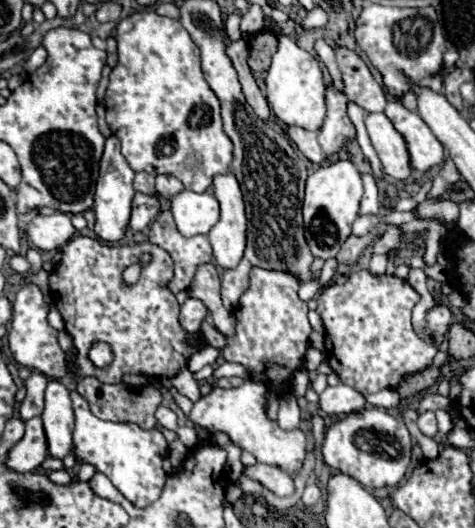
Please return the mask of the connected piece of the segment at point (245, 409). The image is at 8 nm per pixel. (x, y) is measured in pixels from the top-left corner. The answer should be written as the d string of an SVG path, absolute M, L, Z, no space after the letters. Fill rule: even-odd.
M246 379L240 387L232 387L232 389L212 387L212 391L200 397L192 407L190 421L210 433L218 433L218 431L226 433L232 445L238 445L240 449L250 451L258 459L258 463L278 465L290 475L294 475L306 457L304 433L300 429L294 429L294 431L280 429L276 421L270 421L266 417L264 405L266 405L266 385Z

